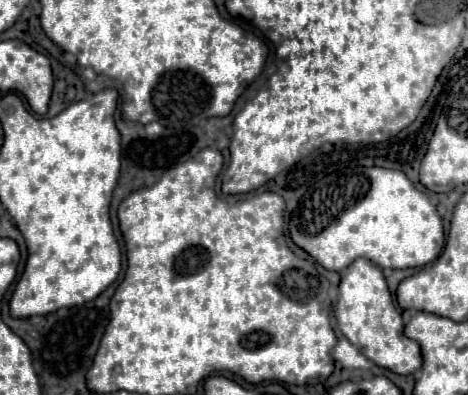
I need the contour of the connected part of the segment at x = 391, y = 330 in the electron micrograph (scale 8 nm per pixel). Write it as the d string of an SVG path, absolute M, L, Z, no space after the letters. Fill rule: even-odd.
M357 259L345 269L339 283L339 299L335 305L335 319L341 333L357 347L363 349L363 355L399 375L415 373L423 359L421 349L415 341L403 335L403 321L399 309L393 305L391 293L387 289L385 277L377 265L367 259Z

